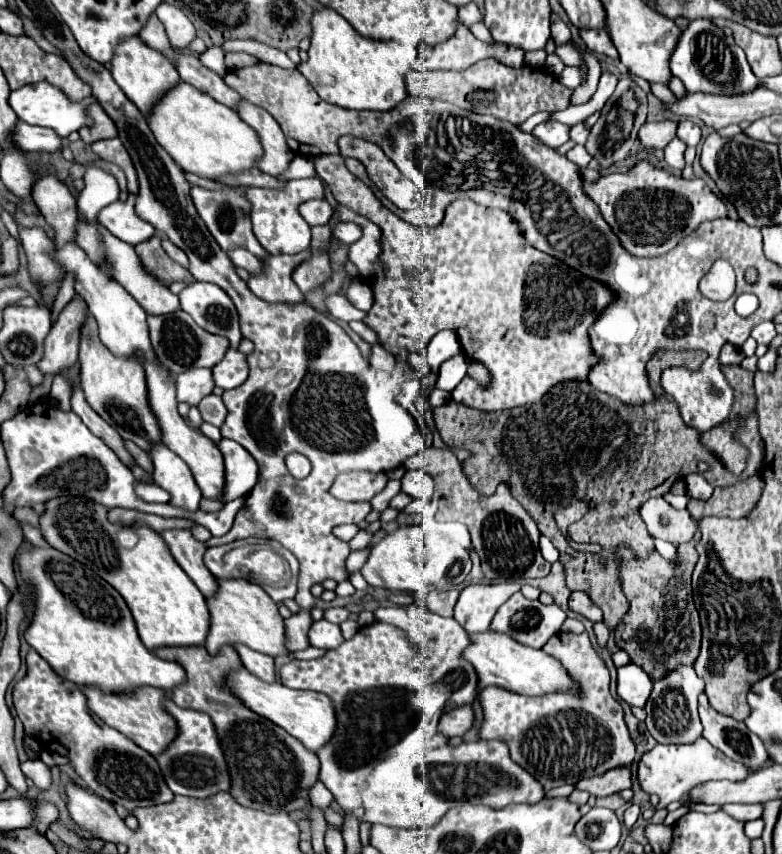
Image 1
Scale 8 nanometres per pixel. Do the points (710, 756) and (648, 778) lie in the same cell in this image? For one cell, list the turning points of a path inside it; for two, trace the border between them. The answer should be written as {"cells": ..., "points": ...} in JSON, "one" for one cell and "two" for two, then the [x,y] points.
{"cells":"one","points":[[677,766]]}

